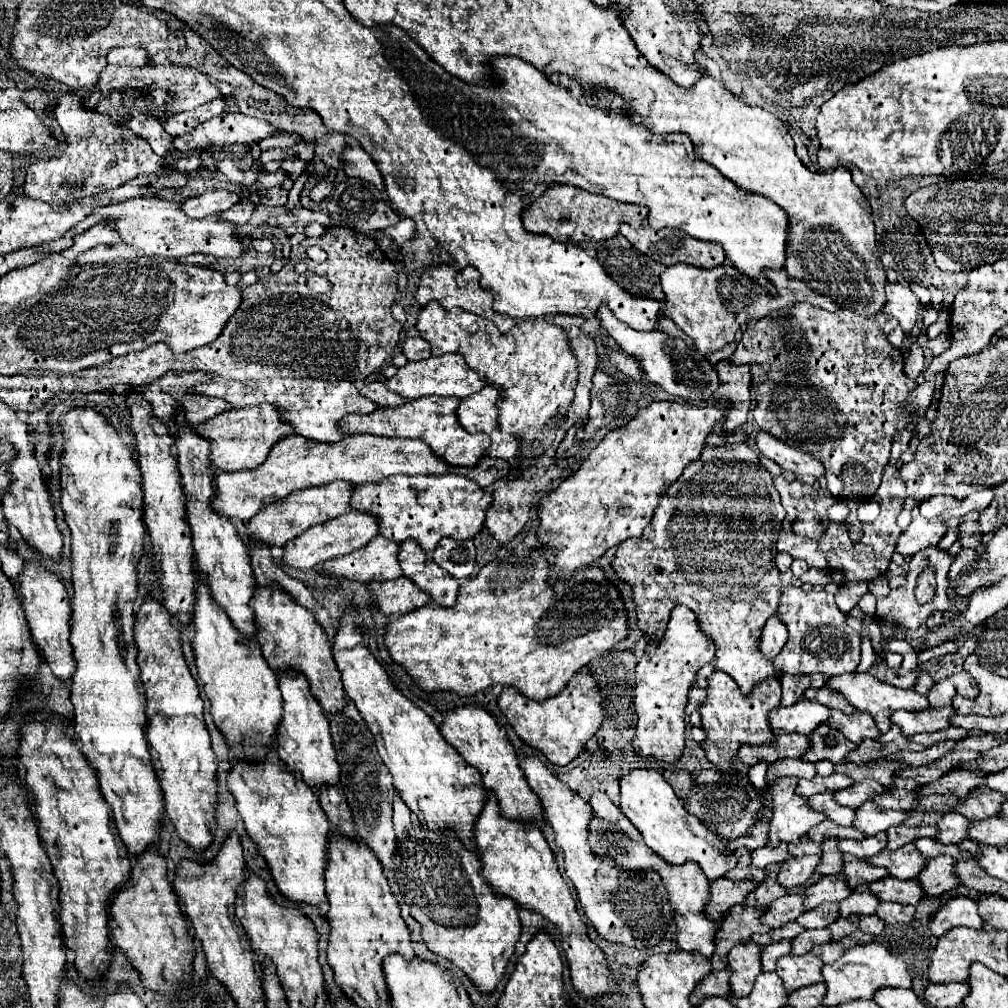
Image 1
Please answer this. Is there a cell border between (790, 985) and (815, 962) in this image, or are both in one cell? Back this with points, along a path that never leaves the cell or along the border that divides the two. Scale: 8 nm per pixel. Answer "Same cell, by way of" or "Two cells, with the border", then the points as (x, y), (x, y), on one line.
Same cell, by way of (801, 980)

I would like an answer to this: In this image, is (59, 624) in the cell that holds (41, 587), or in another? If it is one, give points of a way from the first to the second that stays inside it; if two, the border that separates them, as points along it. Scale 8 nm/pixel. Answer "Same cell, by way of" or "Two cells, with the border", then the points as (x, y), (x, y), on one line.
Same cell, by way of (50, 606)

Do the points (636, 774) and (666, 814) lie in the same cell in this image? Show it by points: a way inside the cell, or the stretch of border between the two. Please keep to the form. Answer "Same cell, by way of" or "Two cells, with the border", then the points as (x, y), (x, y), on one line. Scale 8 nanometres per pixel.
Same cell, by way of (655, 811)

